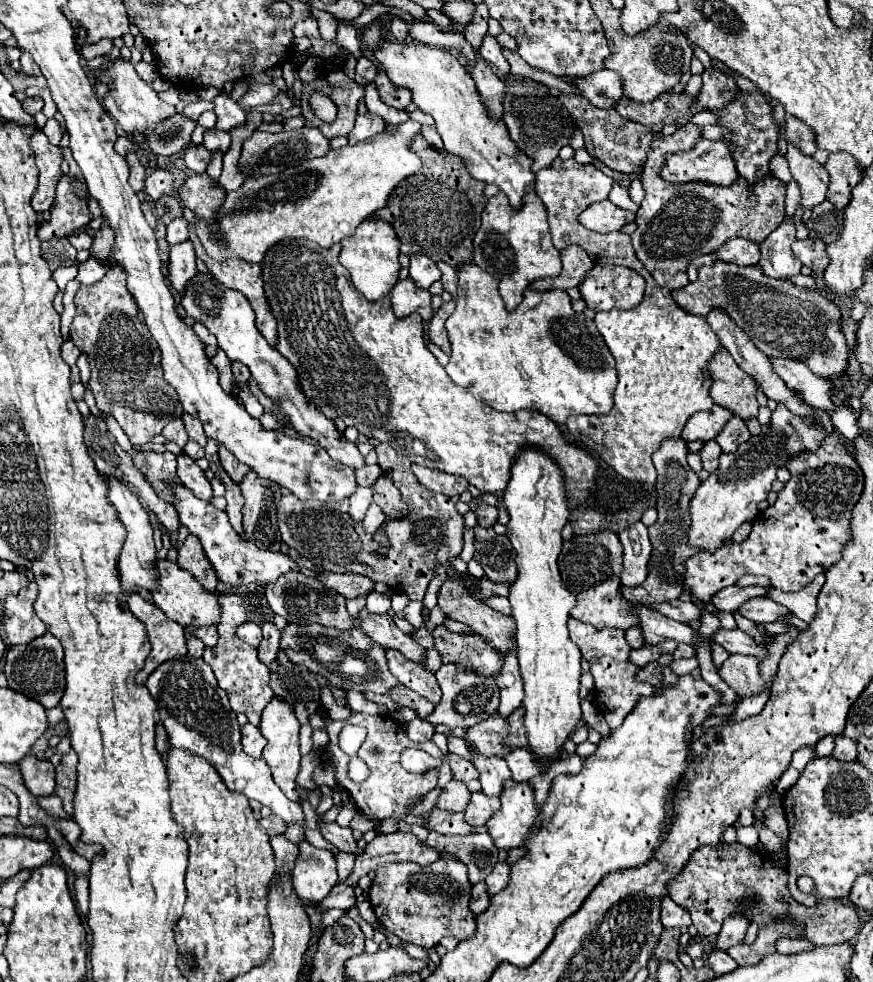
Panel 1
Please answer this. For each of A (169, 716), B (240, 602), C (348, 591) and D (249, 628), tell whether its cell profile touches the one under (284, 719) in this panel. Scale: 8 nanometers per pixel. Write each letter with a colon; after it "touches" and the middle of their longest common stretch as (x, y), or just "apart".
A: touches (276, 783)
B: touches (263, 710)
C: apart
D: apart

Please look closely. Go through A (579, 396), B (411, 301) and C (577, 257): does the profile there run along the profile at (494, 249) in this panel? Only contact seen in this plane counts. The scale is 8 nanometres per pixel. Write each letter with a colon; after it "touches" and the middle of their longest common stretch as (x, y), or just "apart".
A: touches (497, 287)
B: apart
C: touches (550, 276)

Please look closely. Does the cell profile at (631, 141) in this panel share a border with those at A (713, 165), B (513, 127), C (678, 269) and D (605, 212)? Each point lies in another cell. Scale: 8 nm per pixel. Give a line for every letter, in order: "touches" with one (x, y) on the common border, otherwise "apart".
A: apart
B: touches (567, 111)
C: touches (648, 151)
D: apart

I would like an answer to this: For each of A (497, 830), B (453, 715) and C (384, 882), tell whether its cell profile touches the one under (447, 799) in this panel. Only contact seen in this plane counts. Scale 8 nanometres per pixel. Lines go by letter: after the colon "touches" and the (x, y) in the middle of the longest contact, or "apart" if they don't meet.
A: apart
B: apart
C: apart

